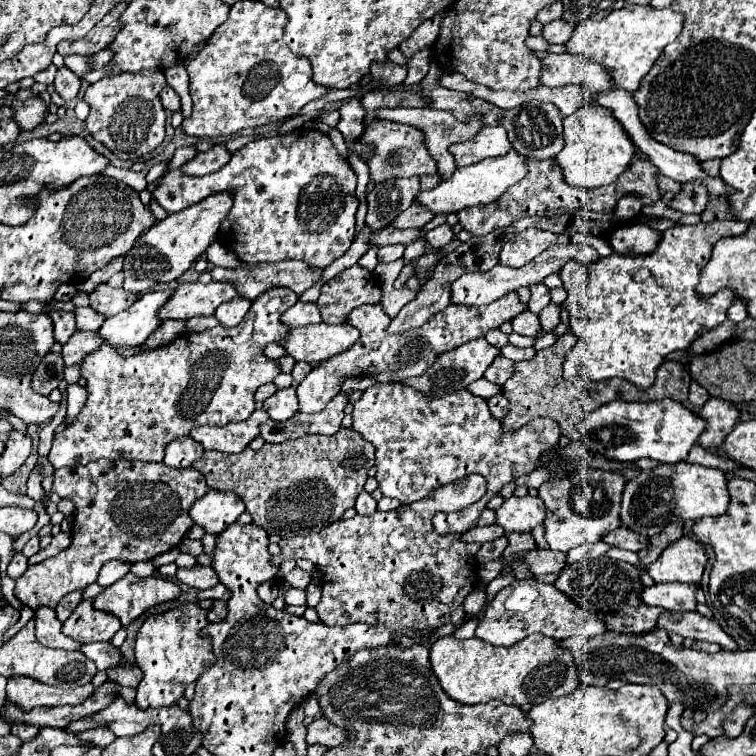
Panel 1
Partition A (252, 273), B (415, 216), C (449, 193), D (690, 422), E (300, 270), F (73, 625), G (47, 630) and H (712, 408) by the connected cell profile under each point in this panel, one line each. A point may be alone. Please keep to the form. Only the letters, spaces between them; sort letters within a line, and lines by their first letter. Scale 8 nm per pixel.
A E
B
C
D
F
G
H

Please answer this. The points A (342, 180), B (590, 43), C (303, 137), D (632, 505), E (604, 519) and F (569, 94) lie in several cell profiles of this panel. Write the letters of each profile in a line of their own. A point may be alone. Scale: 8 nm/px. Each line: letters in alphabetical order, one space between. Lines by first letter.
A C
B
D
E
F

